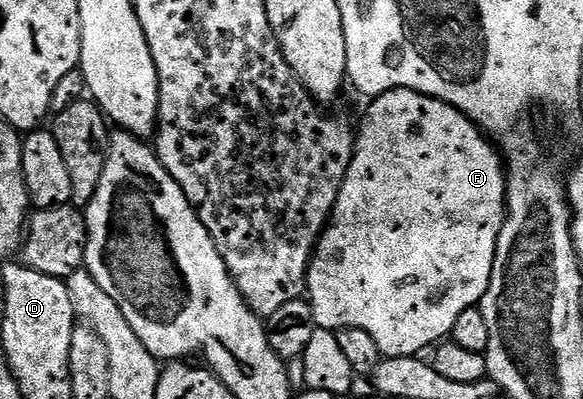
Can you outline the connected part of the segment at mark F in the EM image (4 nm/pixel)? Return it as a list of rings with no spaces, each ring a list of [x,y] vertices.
[[[396,88],[393,92],[375,97],[369,104],[372,105],[369,106],[360,128],[358,124],[358,131],[355,133],[356,147],[350,170],[346,170],[344,185],[338,194],[338,202],[328,225],[320,235],[316,249],[312,251],[312,261],[308,263],[306,299],[314,310],[317,328],[361,328],[366,330],[366,334],[370,334],[370,338],[374,338],[374,342],[378,342],[381,357],[415,356],[423,353],[423,348],[431,349],[445,338],[451,337],[454,322],[458,322],[458,314],[462,314],[462,310],[477,307],[486,294],[492,277],[498,238],[506,215],[506,164],[497,145],[477,128],[473,120],[469,120],[446,102],[435,100],[432,96],[423,96],[420,92],[411,92],[409,88]]]

